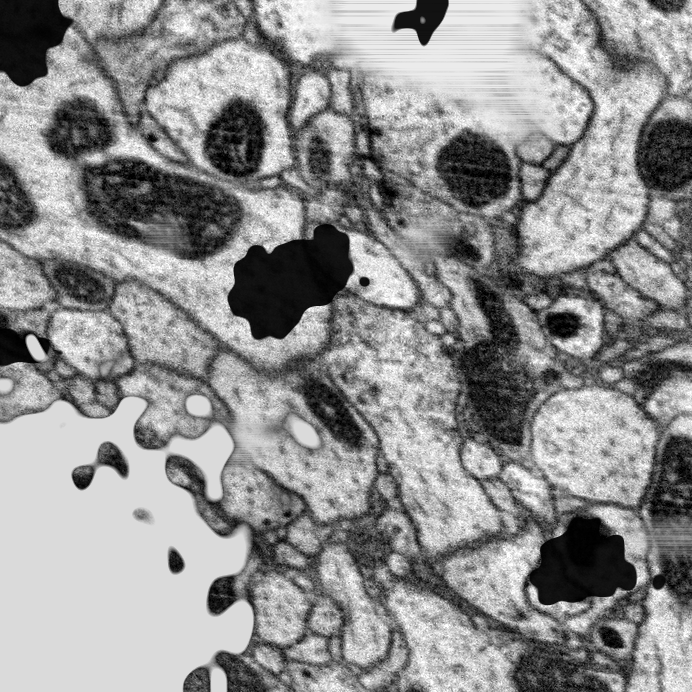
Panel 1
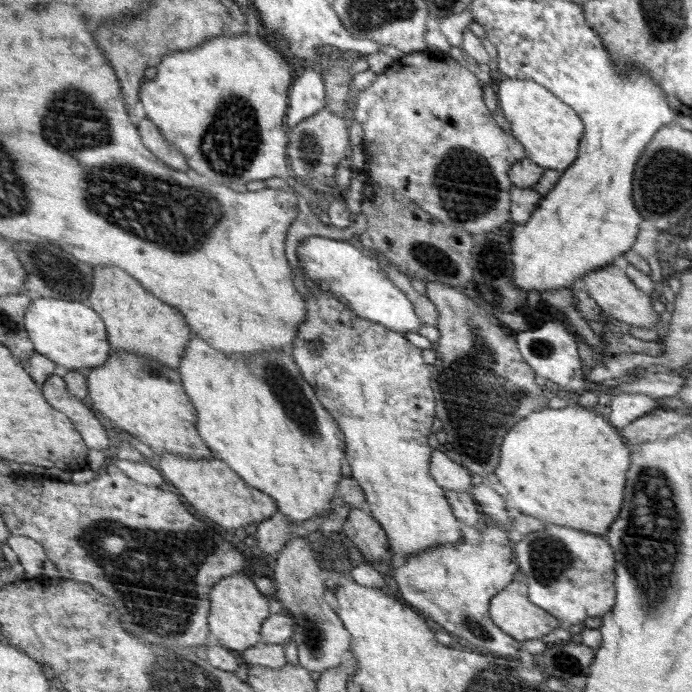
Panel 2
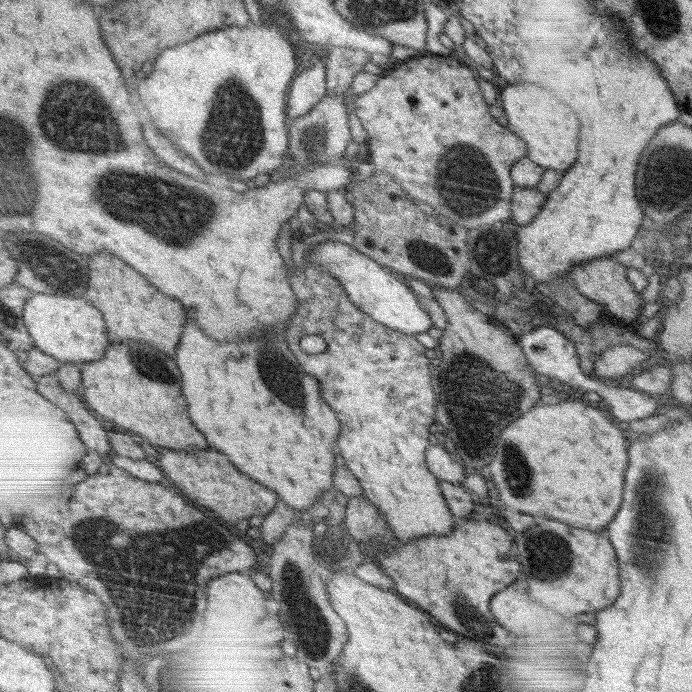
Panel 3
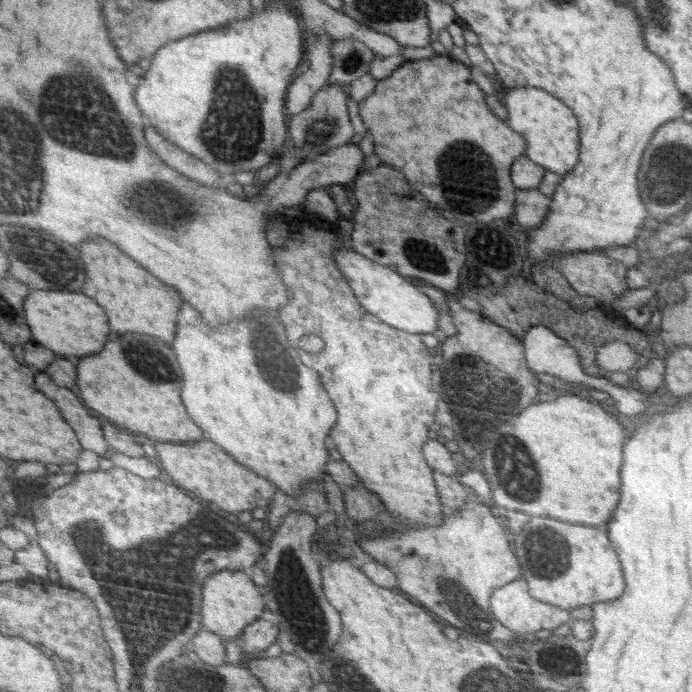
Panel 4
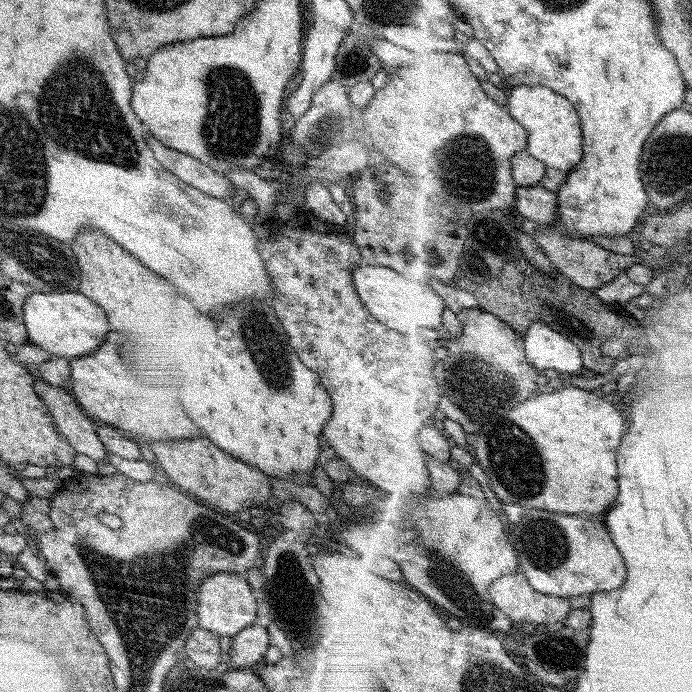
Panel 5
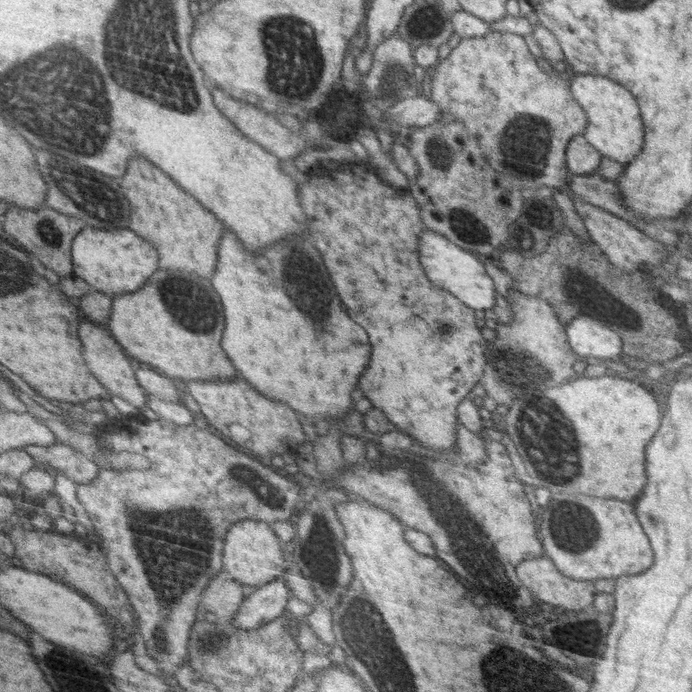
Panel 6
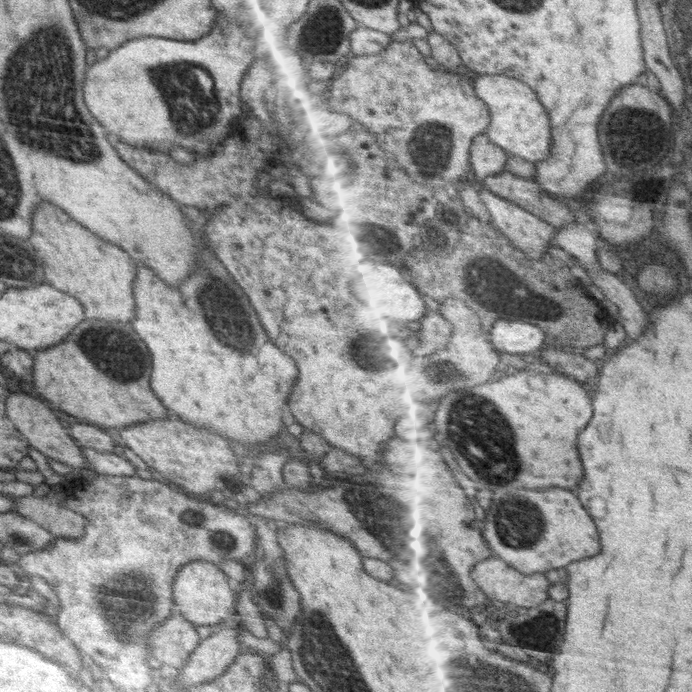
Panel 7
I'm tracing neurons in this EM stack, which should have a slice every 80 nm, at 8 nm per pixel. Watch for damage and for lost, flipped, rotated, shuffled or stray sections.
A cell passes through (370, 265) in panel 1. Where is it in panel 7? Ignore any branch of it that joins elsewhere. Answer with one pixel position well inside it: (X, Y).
(383, 285)

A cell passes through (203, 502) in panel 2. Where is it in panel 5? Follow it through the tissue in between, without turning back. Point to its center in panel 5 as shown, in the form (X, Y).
(208, 474)

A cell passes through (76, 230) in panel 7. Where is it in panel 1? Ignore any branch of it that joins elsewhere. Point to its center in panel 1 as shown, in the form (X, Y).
(159, 332)

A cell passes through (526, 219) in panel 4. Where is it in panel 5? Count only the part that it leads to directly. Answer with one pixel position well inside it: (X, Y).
(538, 203)

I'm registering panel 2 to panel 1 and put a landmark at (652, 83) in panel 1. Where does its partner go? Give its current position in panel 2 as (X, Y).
(646, 114)

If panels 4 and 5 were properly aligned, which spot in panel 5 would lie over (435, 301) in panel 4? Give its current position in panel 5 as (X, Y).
(433, 295)

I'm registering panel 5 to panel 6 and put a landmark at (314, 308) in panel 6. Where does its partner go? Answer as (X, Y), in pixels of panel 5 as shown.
(268, 352)

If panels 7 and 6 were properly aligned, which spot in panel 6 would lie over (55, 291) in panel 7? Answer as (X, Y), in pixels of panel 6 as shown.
(136, 230)

